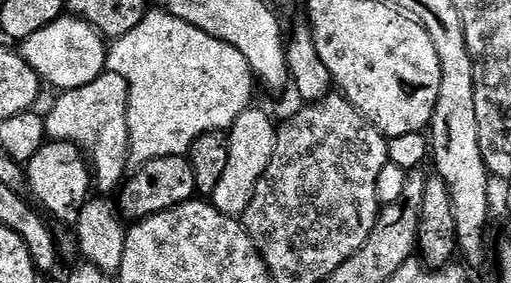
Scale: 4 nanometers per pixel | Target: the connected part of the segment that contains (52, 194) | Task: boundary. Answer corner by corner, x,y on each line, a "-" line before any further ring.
49,140
45,143
38,155
26,162
26,183
48,212
68,223
78,219
80,209
94,189
93,171
86,160
86,153
70,141

